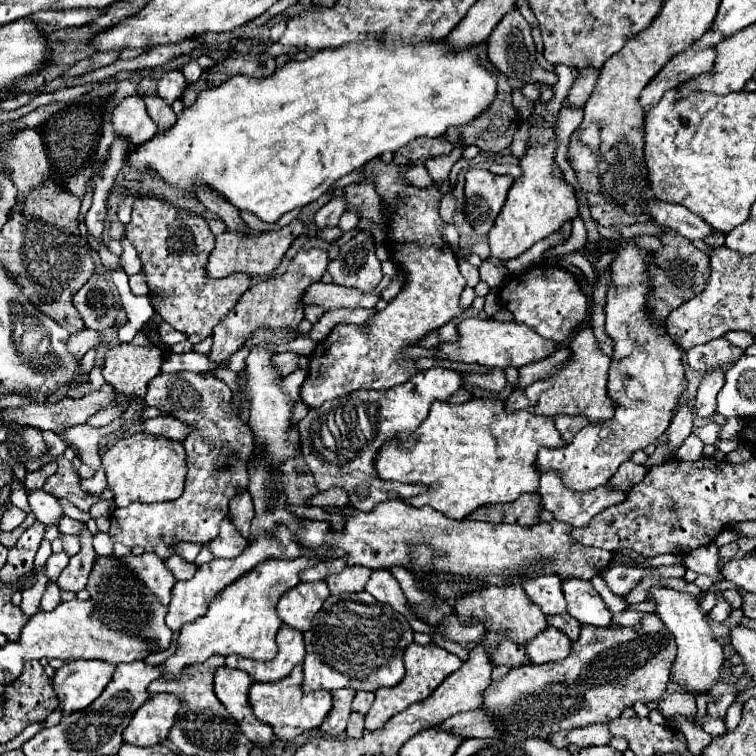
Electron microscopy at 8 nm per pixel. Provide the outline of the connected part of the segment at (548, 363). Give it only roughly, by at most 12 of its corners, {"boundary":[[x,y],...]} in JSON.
{"boundary":[[566,348],[522,366],[514,388],[548,378],[570,356]]}

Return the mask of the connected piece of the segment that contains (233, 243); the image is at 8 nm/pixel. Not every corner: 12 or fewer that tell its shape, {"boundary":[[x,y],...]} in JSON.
{"boundary":[[292,220],[276,232],[216,236],[208,276],[272,274],[300,236]]}

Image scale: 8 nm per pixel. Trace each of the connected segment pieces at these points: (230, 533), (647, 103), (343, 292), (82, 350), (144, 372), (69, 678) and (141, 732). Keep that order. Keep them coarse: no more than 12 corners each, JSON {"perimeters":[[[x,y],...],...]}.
{"perimeters":[[[230,520],[220,524],[220,534],[204,548],[214,558],[236,558],[248,540]],[[716,48],[684,50],[650,80],[640,106],[650,110],[662,92],[712,70]],[[384,276],[372,294],[316,282],[304,294],[304,304],[334,308],[374,308],[392,282]],[[84,328],[68,338],[68,352],[80,362],[100,344],[96,330]],[[138,332],[106,350],[102,374],[116,392],[144,398],[162,352]],[[102,660],[58,668],[52,686],[64,714],[88,708],[116,666]],[[154,694],[124,730],[126,744],[166,740],[180,710],[174,694]]]}

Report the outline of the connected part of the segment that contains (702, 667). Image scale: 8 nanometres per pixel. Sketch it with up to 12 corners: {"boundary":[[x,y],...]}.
{"boundary":[[652,586],[674,634],[670,678],[700,696],[722,682],[724,648],[698,596]]}

